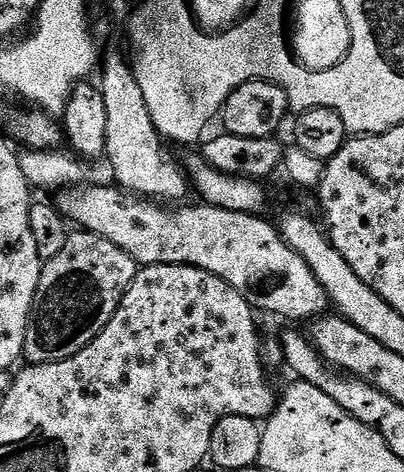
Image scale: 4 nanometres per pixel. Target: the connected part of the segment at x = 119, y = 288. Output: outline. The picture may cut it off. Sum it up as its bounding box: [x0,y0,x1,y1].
[24,229,139,364]

